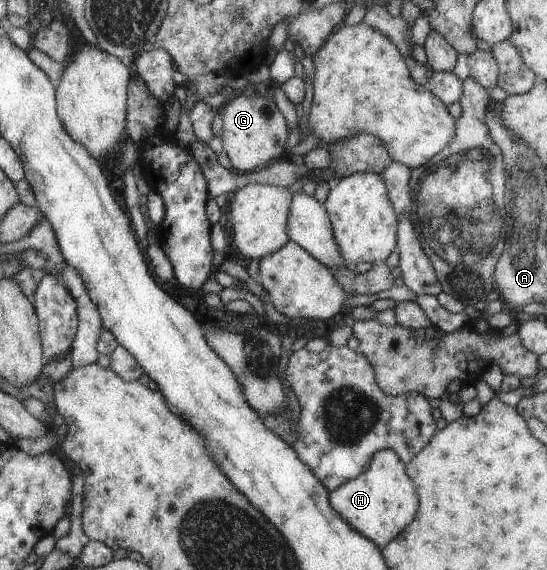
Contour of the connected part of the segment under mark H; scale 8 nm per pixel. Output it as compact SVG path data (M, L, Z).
M392 449L375 452L357 477L330 493L331 505L343 521L380 548L399 535L413 519L417 501L417 490L406 473L406 464Z

